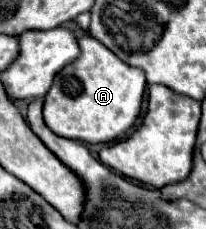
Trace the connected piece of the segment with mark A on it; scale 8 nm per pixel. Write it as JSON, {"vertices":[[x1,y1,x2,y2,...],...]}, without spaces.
{"vertices":[[91,36,79,38,81,56,67,64,45,94,45,124,57,136,85,144,109,144,123,138,137,122,145,96,145,72,119,60,109,48]]}

